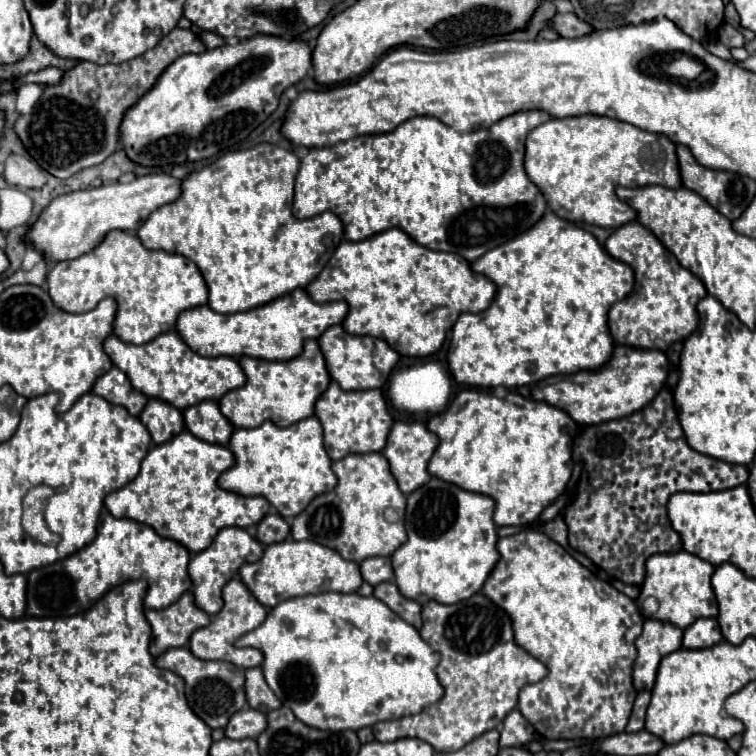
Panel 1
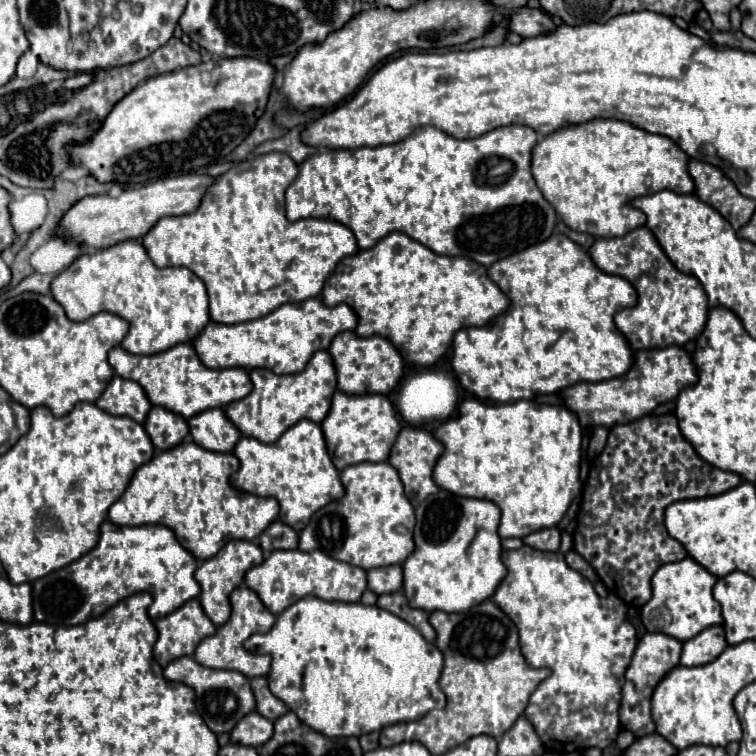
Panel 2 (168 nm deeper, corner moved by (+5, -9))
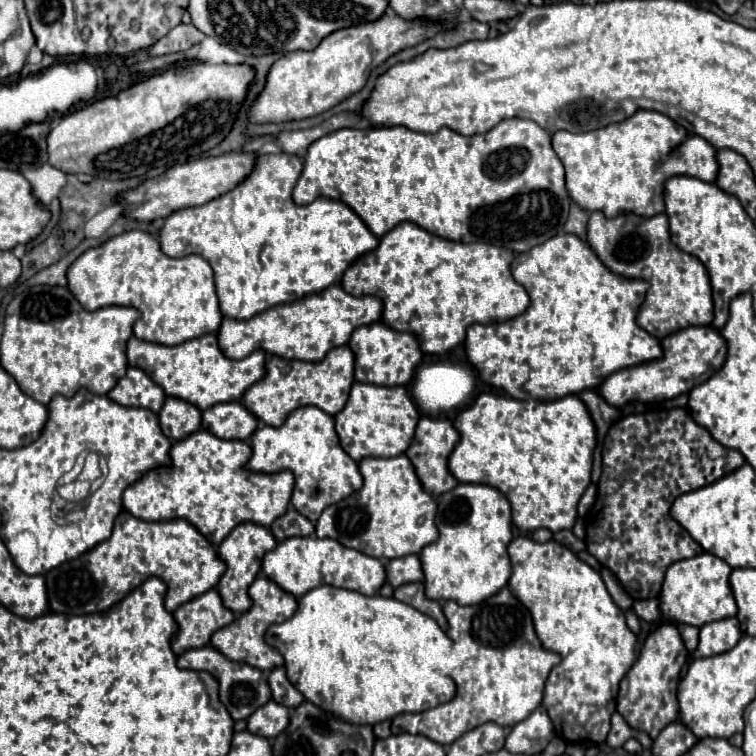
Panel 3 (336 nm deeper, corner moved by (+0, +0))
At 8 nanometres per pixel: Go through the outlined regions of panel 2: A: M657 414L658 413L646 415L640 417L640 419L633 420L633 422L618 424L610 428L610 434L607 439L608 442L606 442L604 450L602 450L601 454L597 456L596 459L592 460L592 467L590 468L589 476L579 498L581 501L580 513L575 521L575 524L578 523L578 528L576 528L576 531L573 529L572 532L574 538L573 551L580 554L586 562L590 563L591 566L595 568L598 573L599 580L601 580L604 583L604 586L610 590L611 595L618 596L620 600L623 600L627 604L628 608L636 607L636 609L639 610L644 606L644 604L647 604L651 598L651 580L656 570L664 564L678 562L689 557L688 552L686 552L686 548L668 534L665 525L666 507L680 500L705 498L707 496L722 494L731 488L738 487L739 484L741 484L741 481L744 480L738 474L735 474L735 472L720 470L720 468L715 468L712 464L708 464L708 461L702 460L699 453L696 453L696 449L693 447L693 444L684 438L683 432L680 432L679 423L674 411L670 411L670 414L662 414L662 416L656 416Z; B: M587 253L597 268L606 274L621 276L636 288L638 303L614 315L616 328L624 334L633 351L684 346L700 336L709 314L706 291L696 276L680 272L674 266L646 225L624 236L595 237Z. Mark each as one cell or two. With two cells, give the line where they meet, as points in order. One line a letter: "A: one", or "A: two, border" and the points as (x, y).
A: one
B: one

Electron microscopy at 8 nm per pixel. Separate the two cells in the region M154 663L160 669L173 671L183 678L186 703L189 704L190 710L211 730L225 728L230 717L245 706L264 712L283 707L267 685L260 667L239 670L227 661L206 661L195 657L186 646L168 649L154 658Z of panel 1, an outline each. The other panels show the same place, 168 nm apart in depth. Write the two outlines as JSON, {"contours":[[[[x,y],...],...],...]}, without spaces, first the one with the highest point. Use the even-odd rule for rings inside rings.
{"contours":[[[[186,646],[168,649],[162,655],[154,658],[154,663],[160,669],[173,671],[183,678],[186,703],[189,704],[190,710],[211,730],[225,728],[230,717],[246,706],[245,672],[232,663],[199,659]]],[[[260,667],[248,668],[244,672],[246,706],[264,712],[283,707],[275,693],[267,685]]]]}

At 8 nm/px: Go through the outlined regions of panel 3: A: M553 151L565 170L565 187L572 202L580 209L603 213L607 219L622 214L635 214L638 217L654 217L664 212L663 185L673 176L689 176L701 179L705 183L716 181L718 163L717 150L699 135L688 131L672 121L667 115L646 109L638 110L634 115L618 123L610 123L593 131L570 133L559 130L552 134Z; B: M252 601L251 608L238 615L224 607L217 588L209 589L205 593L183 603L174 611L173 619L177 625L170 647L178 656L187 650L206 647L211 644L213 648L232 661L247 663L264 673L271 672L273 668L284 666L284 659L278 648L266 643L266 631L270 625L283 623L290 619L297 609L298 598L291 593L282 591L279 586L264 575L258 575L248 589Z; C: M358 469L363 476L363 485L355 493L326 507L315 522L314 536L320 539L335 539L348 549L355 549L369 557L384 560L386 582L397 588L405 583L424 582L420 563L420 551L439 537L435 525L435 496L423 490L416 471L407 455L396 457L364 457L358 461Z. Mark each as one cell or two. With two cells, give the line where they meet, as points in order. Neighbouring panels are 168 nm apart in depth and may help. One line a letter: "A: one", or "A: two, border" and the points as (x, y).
A: one
B: two, border (237, 615), (210, 637), (210, 643)
C: two, border (418, 554), (406, 554), (385, 561)

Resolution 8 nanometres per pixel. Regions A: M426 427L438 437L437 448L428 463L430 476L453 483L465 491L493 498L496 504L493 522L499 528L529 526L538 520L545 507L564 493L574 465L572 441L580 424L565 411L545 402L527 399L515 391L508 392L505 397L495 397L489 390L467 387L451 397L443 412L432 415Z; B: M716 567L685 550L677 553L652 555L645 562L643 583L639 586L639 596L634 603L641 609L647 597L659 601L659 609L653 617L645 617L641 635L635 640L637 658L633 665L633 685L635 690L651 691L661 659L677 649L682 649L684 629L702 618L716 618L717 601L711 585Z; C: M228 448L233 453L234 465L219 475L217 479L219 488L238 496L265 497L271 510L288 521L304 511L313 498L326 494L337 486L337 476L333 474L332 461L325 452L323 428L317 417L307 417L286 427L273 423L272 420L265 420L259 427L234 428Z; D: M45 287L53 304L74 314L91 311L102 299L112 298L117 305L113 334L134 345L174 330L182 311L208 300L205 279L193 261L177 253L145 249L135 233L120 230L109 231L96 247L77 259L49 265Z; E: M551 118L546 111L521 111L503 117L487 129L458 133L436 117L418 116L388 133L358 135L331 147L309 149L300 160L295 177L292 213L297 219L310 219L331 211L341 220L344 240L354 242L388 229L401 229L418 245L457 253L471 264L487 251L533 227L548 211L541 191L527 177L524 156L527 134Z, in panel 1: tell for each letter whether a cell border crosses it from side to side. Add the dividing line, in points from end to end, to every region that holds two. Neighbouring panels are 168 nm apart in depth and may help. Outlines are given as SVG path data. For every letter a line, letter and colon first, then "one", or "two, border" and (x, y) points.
A: one
B: two, border (653, 617), (672, 622), (683, 629)
C: one
D: one
E: one

